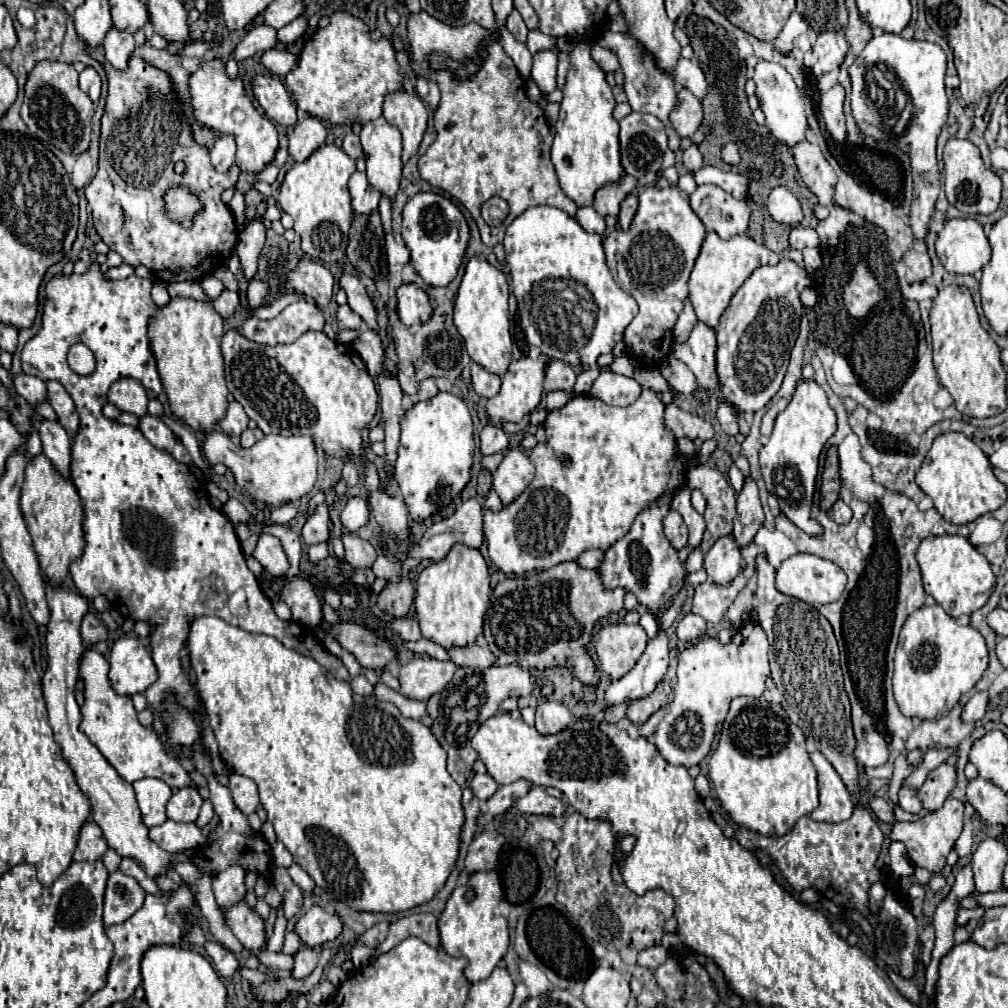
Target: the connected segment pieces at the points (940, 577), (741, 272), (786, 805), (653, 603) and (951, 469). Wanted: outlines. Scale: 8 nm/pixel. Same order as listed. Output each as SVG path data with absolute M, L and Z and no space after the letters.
M928 536L918 552L916 560L922 570L922 582L924 590L940 604L948 616L960 618L960 616L970 616L978 608L982 608L996 584L996 576L992 574L992 568L988 560L968 542L968 538L962 536Z
M708 232L704 238L704 244L700 248L700 254L696 258L696 264L692 268L690 282L688 282L690 302L694 306L698 320L702 320L710 328L714 328L718 324L722 312L726 310L730 298L744 284L744 280L756 268L776 264L776 262L778 262L778 256L772 250L768 250L764 244L754 242L746 234L738 234L738 236L732 236L730 240L722 240L720 236L716 236L716 232Z
M740 696L732 700L730 712L722 724L722 736L716 752L708 762L710 780L730 818L748 830L758 834L782 836L786 834L800 816L810 814L818 806L818 786L816 786L816 768L810 762L806 752L804 732L792 724L780 704L766 702L764 698L746 698Z
M660 500L658 504L640 512L630 532L604 550L604 558L596 568L604 588L624 588L626 592L634 594L638 604L648 608L654 616L658 616L660 612L664 612L664 608L670 608L674 604L674 598L686 584L688 576L686 564L680 560L678 550L672 548L672 544L662 532L662 518L666 516L668 508L670 500Z
M958 432L940 434L934 440L916 484L932 498L938 514L950 524L968 524L986 512L998 510L1006 502L1006 488L992 474L988 458L970 438Z

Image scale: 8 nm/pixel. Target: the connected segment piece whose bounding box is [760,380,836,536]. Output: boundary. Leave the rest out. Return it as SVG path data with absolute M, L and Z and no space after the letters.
M800 380L788 408L778 414L770 440L760 450L760 468L768 494L776 496L786 518L808 536L822 536L824 528L812 518L812 500L818 476L818 456L826 440L836 432L836 414L828 406L824 390L814 380Z

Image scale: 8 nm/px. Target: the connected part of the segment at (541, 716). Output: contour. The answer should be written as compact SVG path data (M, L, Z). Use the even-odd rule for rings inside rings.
M544 700L536 710L536 730L540 734L554 734L568 728L574 722L572 712L562 702Z

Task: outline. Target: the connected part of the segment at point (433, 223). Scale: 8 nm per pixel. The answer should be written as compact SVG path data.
M420 192L402 210L402 238L410 250L410 264L416 274L432 288L448 286L468 246L468 224L452 200L434 192Z

